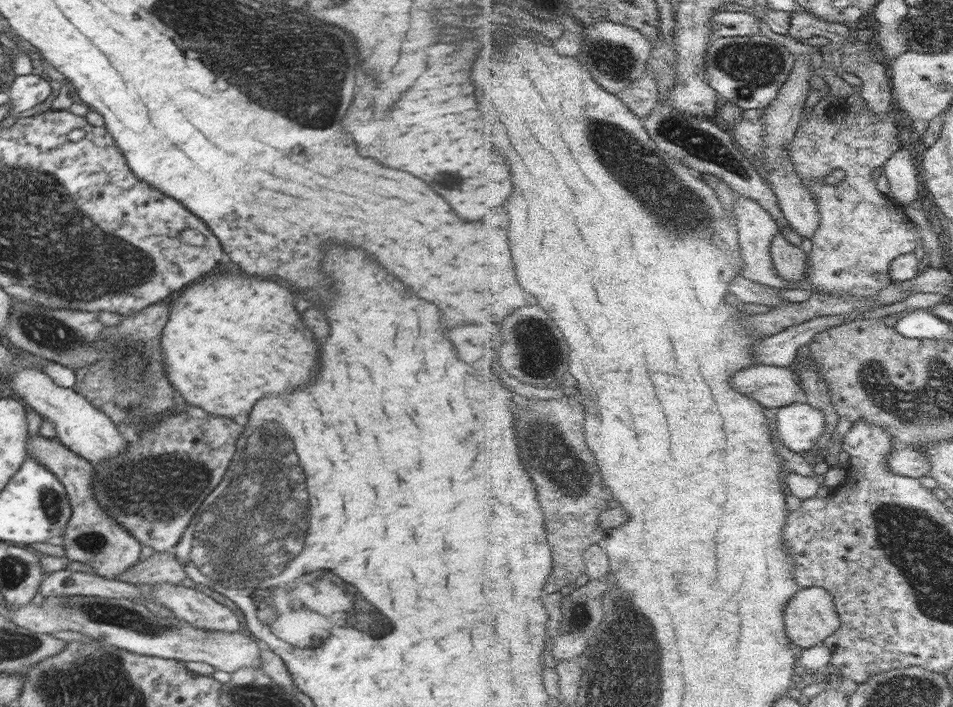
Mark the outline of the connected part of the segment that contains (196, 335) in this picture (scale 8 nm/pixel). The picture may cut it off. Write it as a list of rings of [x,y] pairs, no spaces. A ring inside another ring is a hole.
[[[221,272],[212,274],[218,278],[208,278],[202,284],[193,285],[176,300],[162,334],[162,352],[166,374],[174,388],[186,392],[188,400],[192,396],[189,405],[199,406],[216,416],[237,419],[242,414],[248,416],[252,406],[264,396],[290,394],[292,390],[304,388],[316,376],[320,346],[310,328],[302,324],[302,318],[294,308],[294,298],[286,288],[266,280],[240,276],[224,278],[220,276]]]

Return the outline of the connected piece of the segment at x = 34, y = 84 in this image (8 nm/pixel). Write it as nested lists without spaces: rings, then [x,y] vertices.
[[[39,75],[17,76],[8,89],[10,114],[40,105],[51,92],[50,83]]]

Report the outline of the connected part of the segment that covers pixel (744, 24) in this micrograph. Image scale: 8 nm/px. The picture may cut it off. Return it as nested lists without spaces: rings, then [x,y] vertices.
[[[722,11],[713,18],[715,34],[723,37],[760,35],[762,20],[748,12]]]

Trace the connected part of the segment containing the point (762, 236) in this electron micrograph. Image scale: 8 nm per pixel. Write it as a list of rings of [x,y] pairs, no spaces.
[[[734,190],[735,204],[734,210],[739,219],[739,230],[741,231],[741,242],[743,254],[745,255],[745,265],[743,268],[743,275],[748,278],[774,286],[775,288],[804,288],[812,293],[820,291],[815,287],[813,280],[808,277],[801,282],[790,282],[786,280],[777,269],[775,260],[773,259],[772,243],[774,243],[774,236],[781,232],[781,224],[779,220],[774,218],[774,215],[761,203],[753,198],[742,196],[739,192]]]

